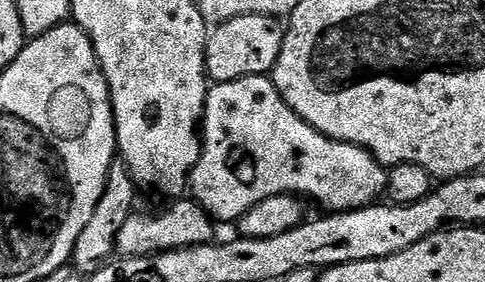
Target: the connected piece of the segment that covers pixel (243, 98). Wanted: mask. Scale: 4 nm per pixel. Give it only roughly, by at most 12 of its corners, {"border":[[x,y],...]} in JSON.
{"border":[[272,77],[206,93],[192,201],[236,223],[295,194],[361,210],[387,170],[311,128]]}

